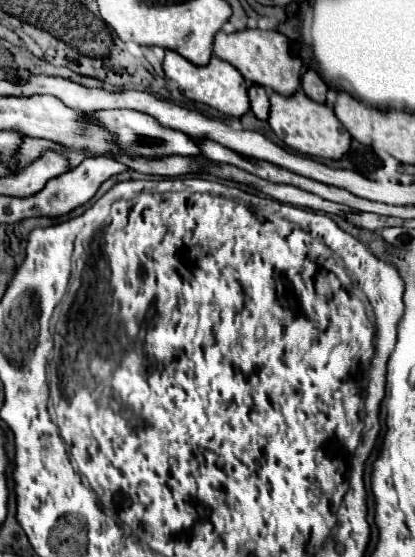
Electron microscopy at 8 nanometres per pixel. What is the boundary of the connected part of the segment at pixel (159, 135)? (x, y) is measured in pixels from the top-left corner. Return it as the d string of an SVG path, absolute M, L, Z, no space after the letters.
M117 109L117 111L103 111L103 113L83 113L83 117L95 117L95 121L103 121L115 137L119 137L119 149L127 149L127 153L135 153L135 157L165 157L167 153L179 153L179 155L199 155L199 149L191 137L187 137L181 131L169 129L159 125L153 117L129 111L129 109Z

